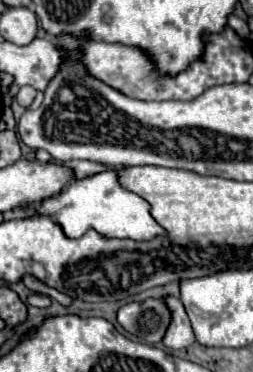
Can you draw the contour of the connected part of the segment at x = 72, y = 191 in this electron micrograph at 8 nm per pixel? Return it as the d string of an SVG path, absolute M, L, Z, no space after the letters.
M114 171L98 173L84 181L70 183L64 191L60 191L56 197L42 201L36 207L36 213L40 215L52 215L56 223L64 229L66 237L82 237L90 227L98 233L104 233L106 237L128 237L134 241L150 241L156 235L164 235L164 229L152 221L152 215L148 213L148 203L142 197L136 197L134 193L128 193L126 189L120 189L120 183L116 181Z

